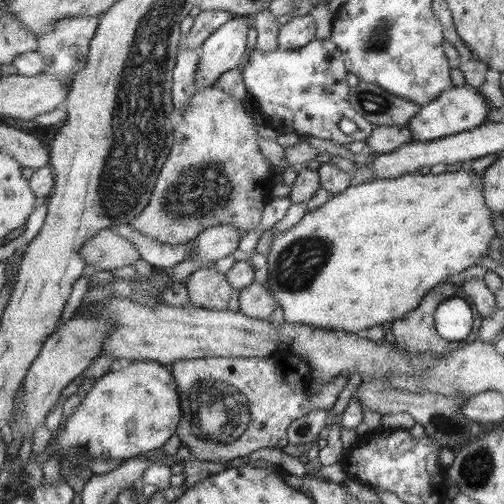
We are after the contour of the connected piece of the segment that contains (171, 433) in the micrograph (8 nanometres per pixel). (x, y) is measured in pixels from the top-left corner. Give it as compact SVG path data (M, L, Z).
M134 361L119 365L96 381L93 389L76 408L69 420L65 421L55 451L52 456L59 456L64 467L83 470L90 466L92 460L123 460L128 461L140 457L151 450L168 445L176 434L179 434L183 417L183 399L180 397L176 378L171 366L156 361Z

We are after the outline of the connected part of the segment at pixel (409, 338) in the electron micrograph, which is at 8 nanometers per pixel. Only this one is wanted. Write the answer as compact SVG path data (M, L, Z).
M438 283L434 288L430 289L422 301L420 301L420 305L418 305L414 310L407 312L404 317L398 318L398 320L392 321L392 333L395 336L395 342L398 344L398 348L402 348L404 352L408 352L408 354L412 354L412 356L416 356L416 354L426 354L426 352L430 352L434 358L440 358L440 356L446 356L448 352L452 352L452 350L458 350L458 348L462 348L462 346L466 344L470 344L474 342L478 338L478 330L480 328L480 323L483 318L480 316L478 311L474 311L473 315L473 326L472 332L468 334L468 336L461 341L450 341L446 340L446 338L442 338L440 334L438 334L437 330L434 328L434 320L433 314L436 311L436 307L444 300L444 298L462 298L465 300L471 307L472 298L464 292L461 285L446 283L443 284Z

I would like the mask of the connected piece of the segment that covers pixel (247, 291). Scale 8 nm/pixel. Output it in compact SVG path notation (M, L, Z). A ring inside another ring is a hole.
M256 281L239 291L239 304L242 314L260 320L269 320L270 314L277 307L277 302L267 287Z

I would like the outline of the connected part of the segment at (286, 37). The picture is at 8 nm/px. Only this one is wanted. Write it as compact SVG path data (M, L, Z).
M310 14L288 16L279 24L278 48L284 51L299 50L315 39L316 24Z

